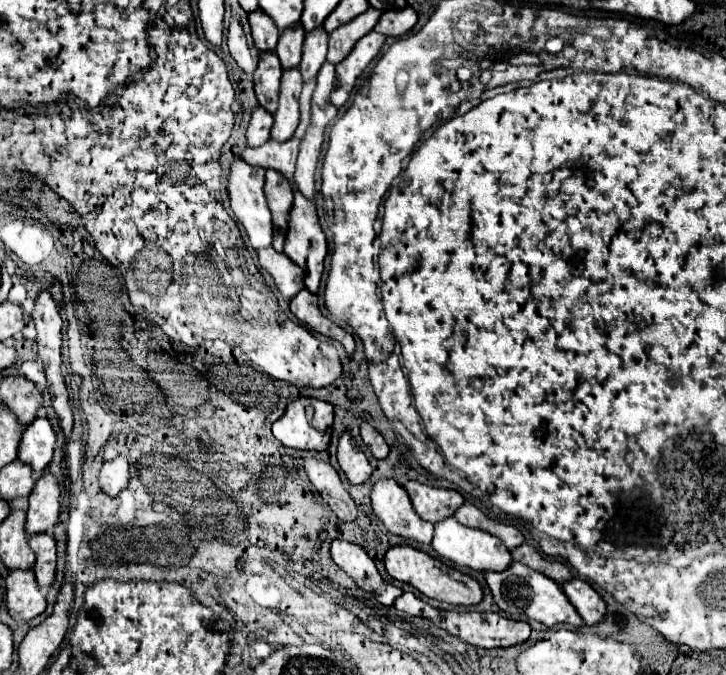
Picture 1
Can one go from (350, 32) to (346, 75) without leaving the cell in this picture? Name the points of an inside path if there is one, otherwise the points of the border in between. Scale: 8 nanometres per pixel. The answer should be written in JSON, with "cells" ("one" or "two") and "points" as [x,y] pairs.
{"cells":"two","points":[[336,66],[351,53],[355,43],[358,43],[367,33],[374,30]]}

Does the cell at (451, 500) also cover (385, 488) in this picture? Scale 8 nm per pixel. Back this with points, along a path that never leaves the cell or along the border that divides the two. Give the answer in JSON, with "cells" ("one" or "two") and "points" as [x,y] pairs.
{"cells":"two","points":[[404,487],[405,491],[409,494],[416,514],[421,519],[434,524]]}

